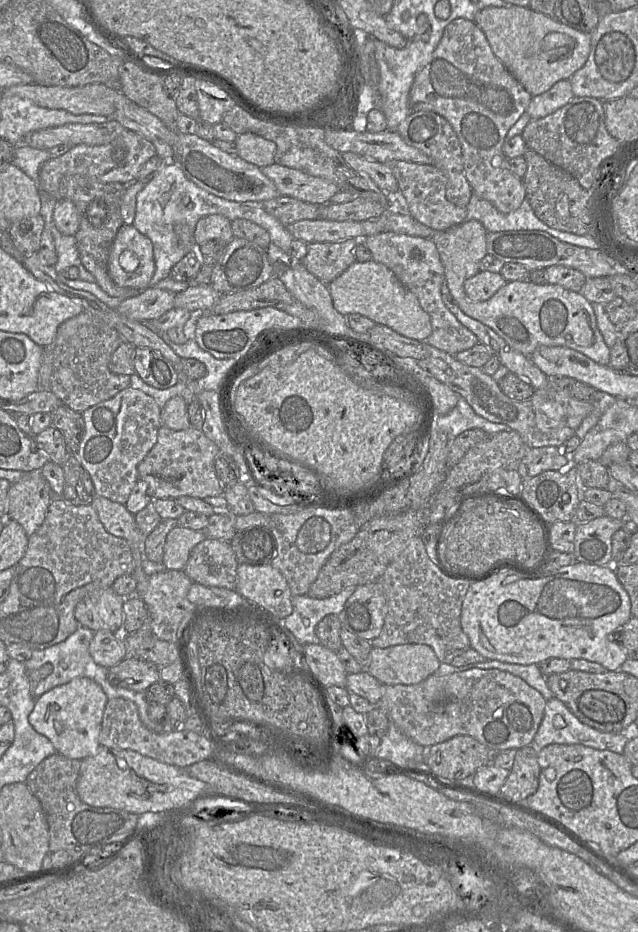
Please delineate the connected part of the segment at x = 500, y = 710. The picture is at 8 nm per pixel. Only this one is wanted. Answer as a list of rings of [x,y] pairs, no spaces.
[[[474,668],[445,676],[431,675],[422,682],[413,685],[384,685],[384,695],[377,705],[372,706],[378,706],[383,709],[389,720],[396,725],[396,727],[402,732],[403,735],[405,735],[414,743],[423,746],[424,748],[429,748],[435,744],[446,741],[457,735],[468,735],[485,745],[490,751],[504,751],[518,750],[525,746],[531,745],[543,719],[546,702],[547,700],[542,696],[539,691],[528,685],[520,677],[515,676],[510,672],[502,671],[499,669]]]

